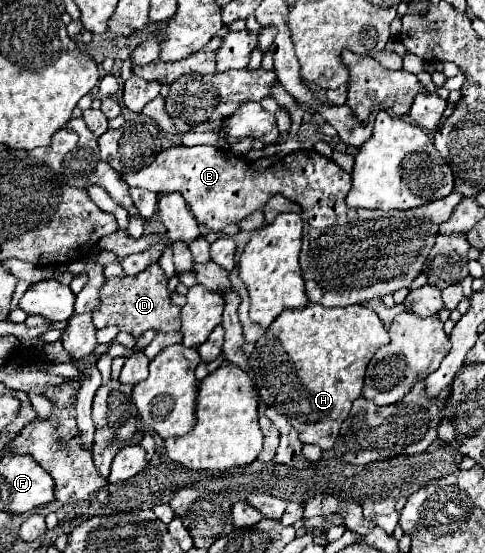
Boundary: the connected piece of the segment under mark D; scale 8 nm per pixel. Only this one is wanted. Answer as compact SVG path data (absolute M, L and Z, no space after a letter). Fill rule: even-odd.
M153 263L143 273L137 273L133 277L111 277L105 279L101 291L101 305L91 313L95 329L103 327L119 327L119 331L131 333L135 339L139 339L147 329L155 329L161 333L173 333L179 331L179 307L173 307L169 303L169 289L163 269Z

